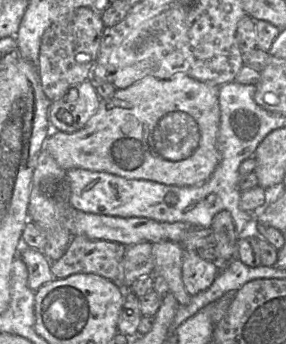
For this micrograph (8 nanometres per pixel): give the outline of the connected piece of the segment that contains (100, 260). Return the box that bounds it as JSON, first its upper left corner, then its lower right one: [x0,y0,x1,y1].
[51,235,126,283]

